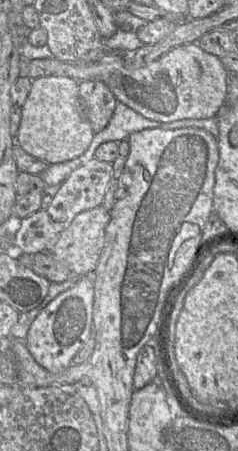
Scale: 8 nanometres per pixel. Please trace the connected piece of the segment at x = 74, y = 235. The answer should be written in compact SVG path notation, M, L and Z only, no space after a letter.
M102 205L78 214L71 224L63 230L49 253L61 262L72 275L92 275L104 246L105 230L110 221L110 211Z

